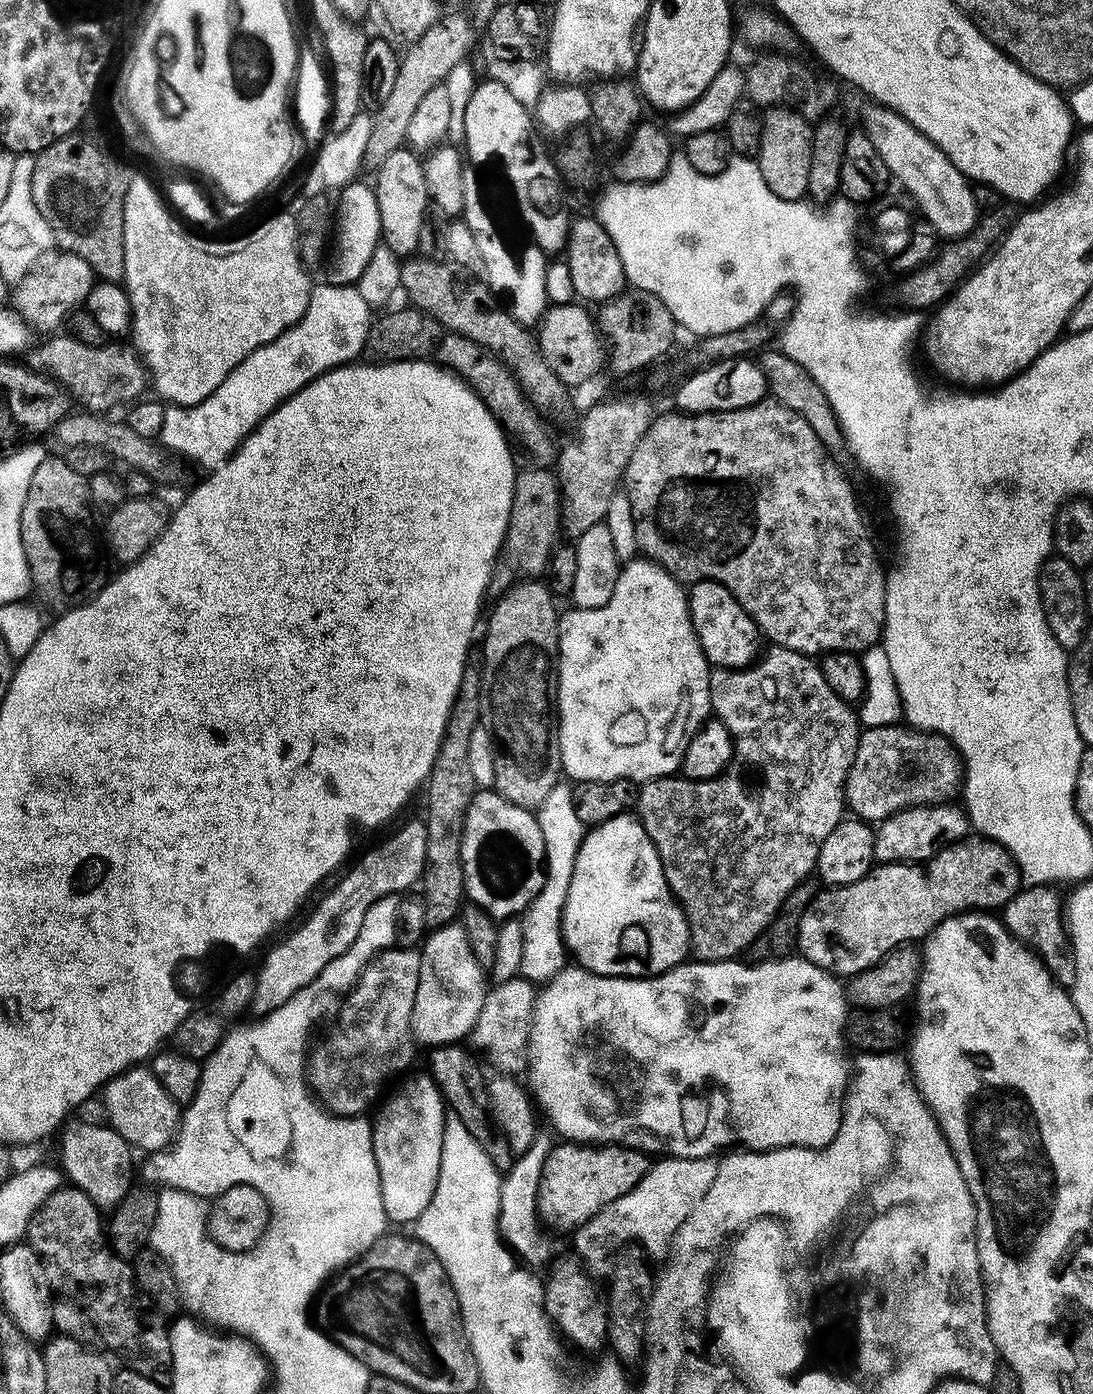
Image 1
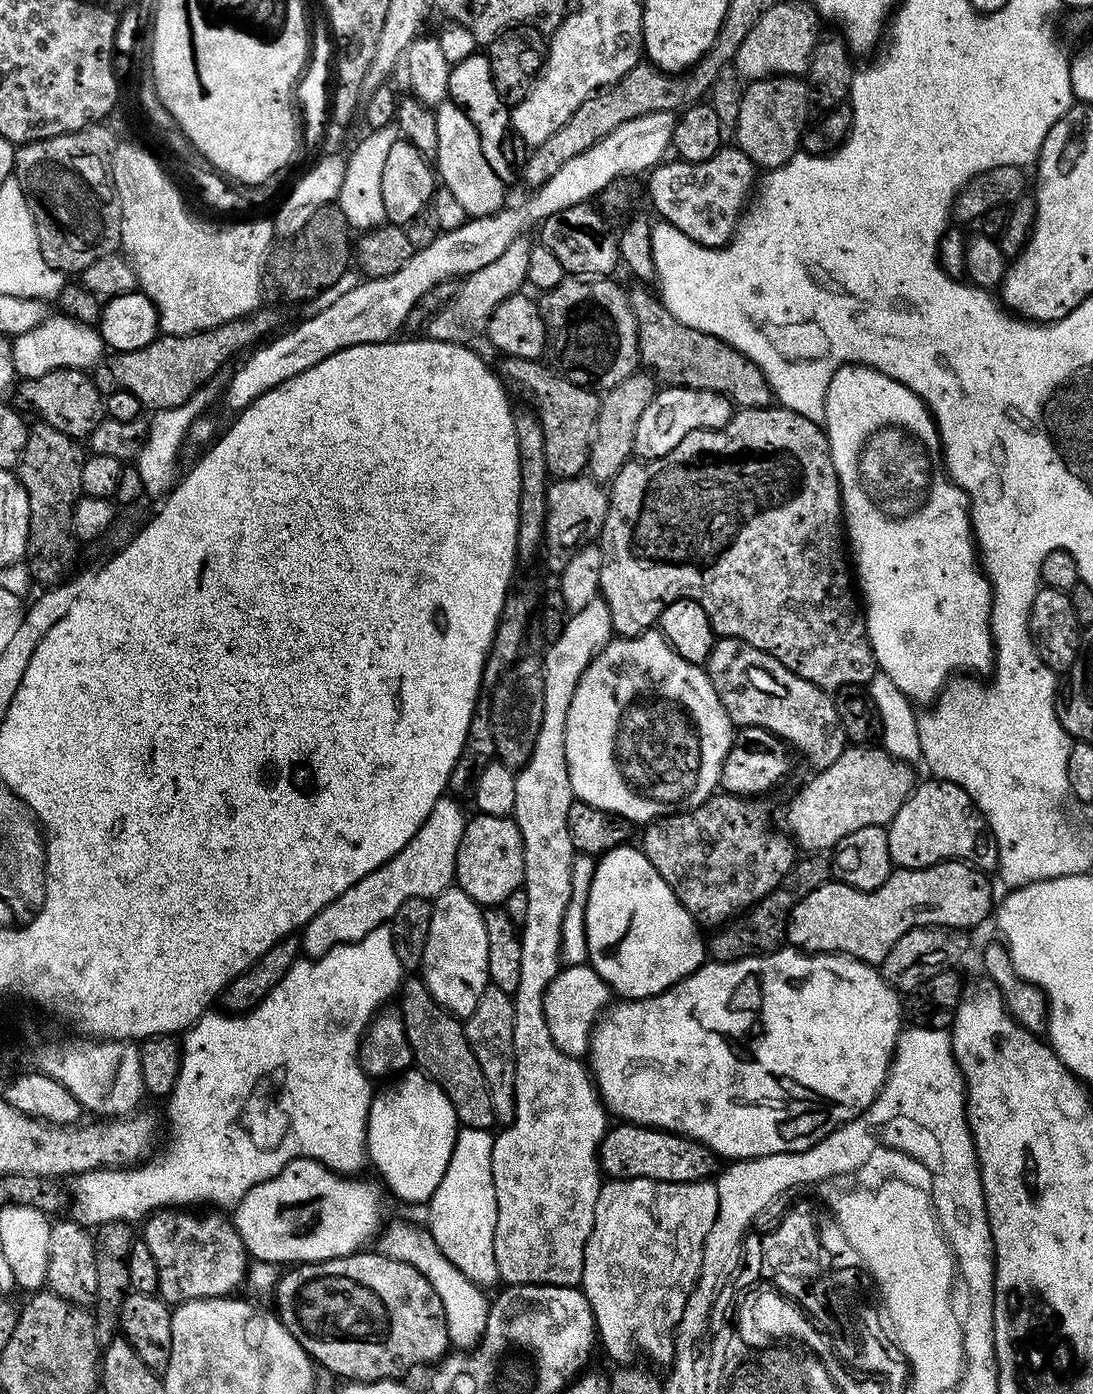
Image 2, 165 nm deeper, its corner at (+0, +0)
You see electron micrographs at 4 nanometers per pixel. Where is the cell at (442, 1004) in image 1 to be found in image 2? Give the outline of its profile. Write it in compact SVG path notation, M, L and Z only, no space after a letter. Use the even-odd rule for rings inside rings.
M459 886L448 887L442 895L435 897L430 918L430 934L426 934L426 950L418 969L430 994L457 1018L466 1018L478 1006L484 989L489 987L488 963L486 962L486 922L481 905L468 897Z

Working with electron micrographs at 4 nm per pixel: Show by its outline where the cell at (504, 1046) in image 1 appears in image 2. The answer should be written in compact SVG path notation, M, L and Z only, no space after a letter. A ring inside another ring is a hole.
M570 964L561 967L544 992L544 1017L550 1038L567 1056L583 1057L588 1050L588 1037L604 1009L609 1007L610 989L591 964Z

